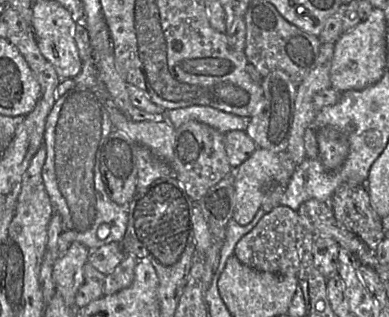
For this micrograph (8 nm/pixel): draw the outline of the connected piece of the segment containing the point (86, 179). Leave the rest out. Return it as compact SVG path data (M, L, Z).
M94 59L83 61L80 73L73 80L75 86L56 99L46 119L43 140L43 145L46 148L46 160L41 174L53 209L61 217L64 233L70 241L79 242L92 250L111 242L121 243L127 228L128 214L121 205L110 199L100 175L100 144L114 126L109 119L109 93L100 80Z

